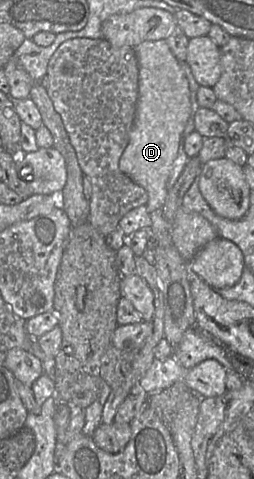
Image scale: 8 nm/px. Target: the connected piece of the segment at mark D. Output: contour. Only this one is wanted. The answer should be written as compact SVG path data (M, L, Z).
M166 40L143 41L134 47L138 60L138 99L129 142L119 160L119 169L148 193L149 214L162 209L167 181L180 155L180 139L190 117L189 81Z

